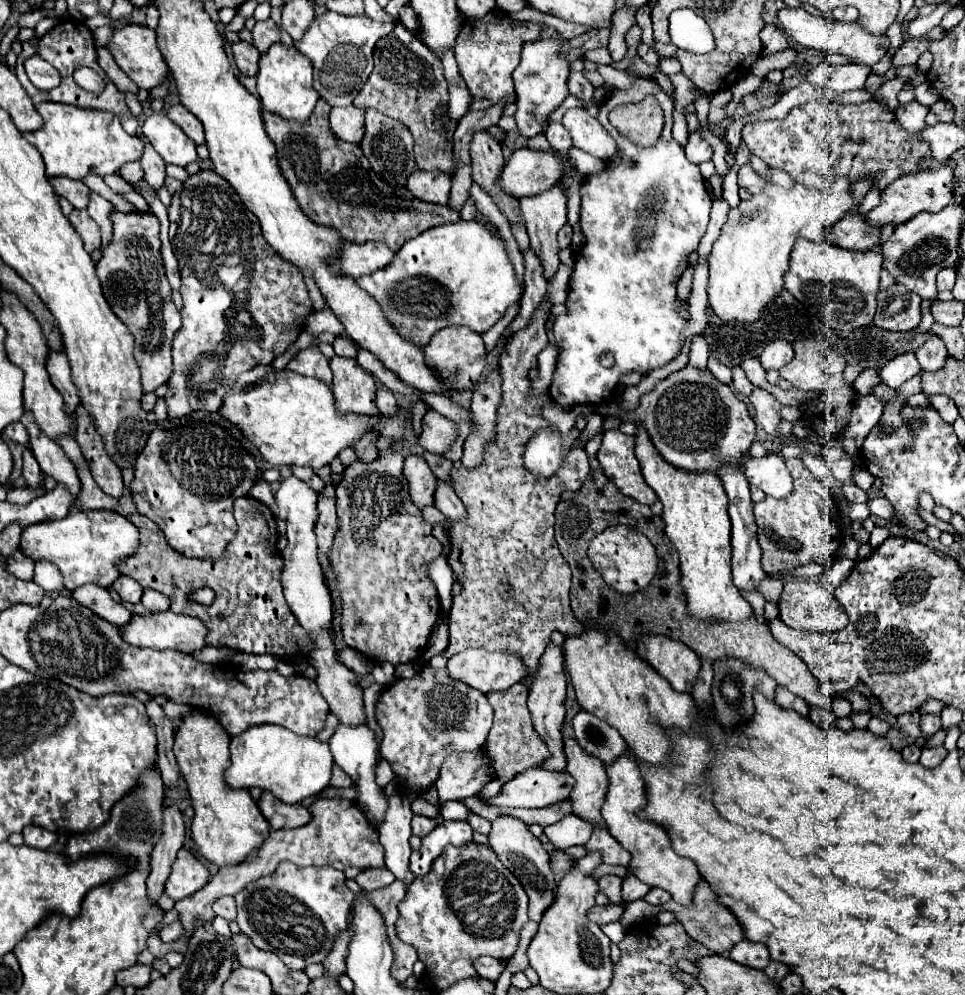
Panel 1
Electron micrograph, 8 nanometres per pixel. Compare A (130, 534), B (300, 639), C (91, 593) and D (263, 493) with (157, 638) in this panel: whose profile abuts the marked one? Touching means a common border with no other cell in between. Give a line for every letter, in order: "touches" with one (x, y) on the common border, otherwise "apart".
A: apart
B: touches (194, 617)
C: touches (126, 622)
D: apart

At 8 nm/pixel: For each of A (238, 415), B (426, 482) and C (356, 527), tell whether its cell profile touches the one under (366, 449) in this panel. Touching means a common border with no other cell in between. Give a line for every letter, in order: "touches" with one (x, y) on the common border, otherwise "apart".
A: touches (364, 434)
B: apart
C: touches (369, 461)

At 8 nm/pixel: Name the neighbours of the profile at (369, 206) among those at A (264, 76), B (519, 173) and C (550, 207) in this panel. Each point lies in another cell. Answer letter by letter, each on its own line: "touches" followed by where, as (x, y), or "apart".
A: touches (291, 119)
B: apart
C: apart

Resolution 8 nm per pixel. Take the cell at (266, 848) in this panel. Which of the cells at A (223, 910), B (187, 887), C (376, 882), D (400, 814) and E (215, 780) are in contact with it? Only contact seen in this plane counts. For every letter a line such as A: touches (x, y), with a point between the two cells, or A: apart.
A: touches (217, 899)
B: touches (194, 892)
C: touches (374, 868)
D: touches (381, 846)
E: touches (249, 853)

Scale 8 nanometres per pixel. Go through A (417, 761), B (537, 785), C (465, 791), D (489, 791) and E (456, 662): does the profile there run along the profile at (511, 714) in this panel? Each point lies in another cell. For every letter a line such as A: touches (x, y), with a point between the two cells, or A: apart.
A: touches (490, 705)
B: touches (522, 772)
C: touches (490, 762)
D: touches (500, 779)
E: touches (503, 690)

